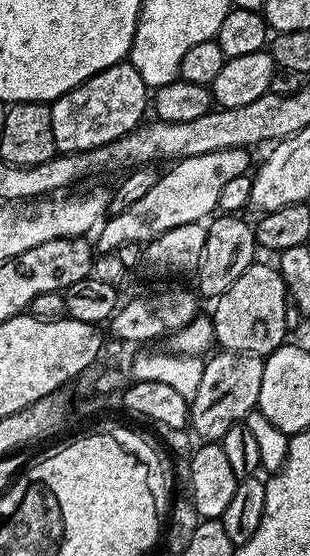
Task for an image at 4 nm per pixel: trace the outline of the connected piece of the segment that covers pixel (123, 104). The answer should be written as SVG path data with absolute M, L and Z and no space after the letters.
M128 60L120 62L91 76L71 92L56 98L49 106L55 144L62 154L99 148L103 144L122 138L124 134L130 134L142 125L146 117L145 110L147 114L147 87L143 84L143 76L135 72Z

